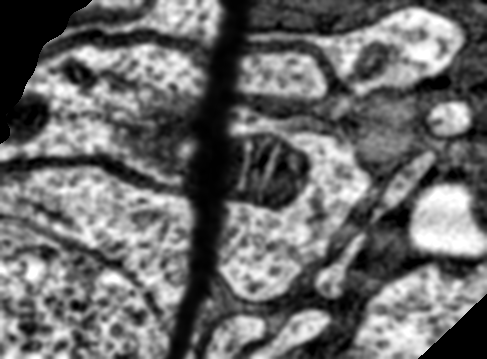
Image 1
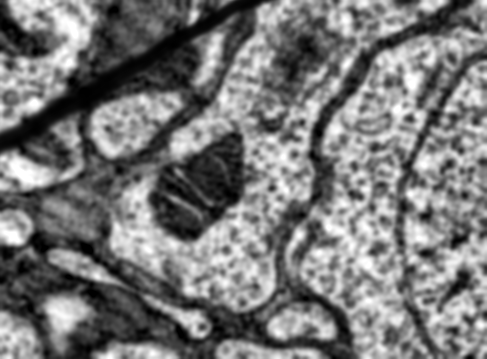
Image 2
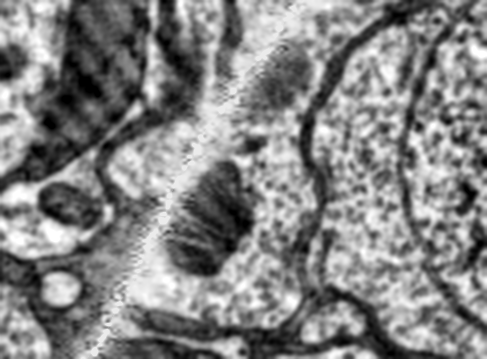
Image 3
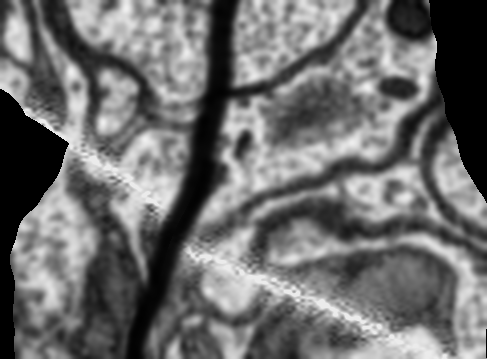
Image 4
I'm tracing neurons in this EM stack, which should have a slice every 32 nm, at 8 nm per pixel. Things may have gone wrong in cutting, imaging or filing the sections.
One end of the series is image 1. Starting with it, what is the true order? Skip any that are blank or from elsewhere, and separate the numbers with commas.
1, 2, 3, 4

